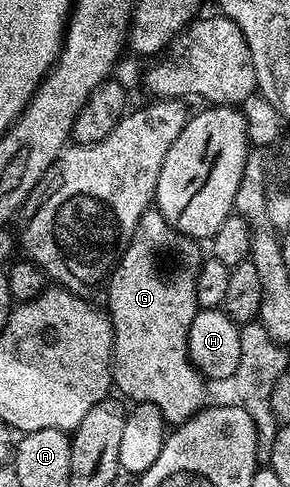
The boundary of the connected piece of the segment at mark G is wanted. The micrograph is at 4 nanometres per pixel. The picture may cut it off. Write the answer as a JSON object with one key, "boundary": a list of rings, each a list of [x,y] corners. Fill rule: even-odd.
{"boundary":[[[149,209],[137,221],[137,229],[106,284],[105,307],[113,333],[111,382],[114,390],[119,390],[124,400],[157,405],[164,420],[171,425],[189,421],[208,402],[208,384],[202,372],[191,363],[187,348],[190,326],[201,310],[197,301],[197,277],[205,251],[199,247],[202,246],[196,240],[173,229],[158,209]]]}

